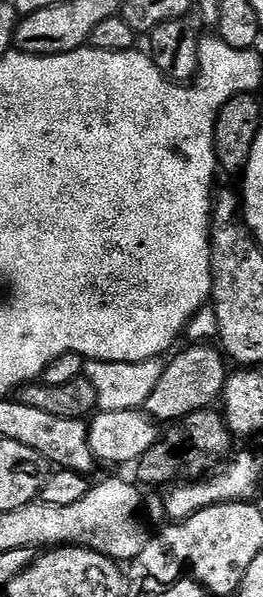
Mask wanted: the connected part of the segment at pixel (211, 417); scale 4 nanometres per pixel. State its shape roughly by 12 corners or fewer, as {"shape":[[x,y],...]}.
{"shape":[[192,412],[138,459],[150,487],[203,478],[231,458],[223,412]]}

